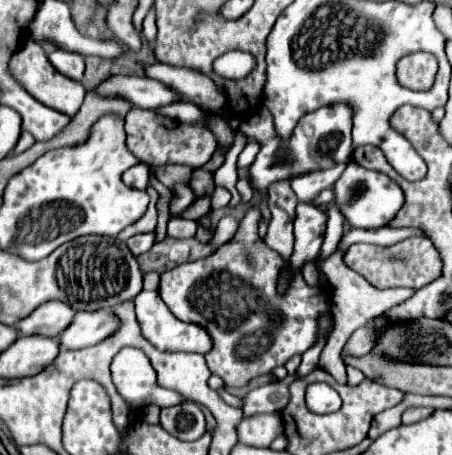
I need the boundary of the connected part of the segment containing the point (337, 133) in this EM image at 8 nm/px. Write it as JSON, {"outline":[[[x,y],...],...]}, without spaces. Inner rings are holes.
{"outline":[[[261,105],[249,119],[243,121],[241,131],[251,139],[261,145],[257,159],[249,167],[251,171],[251,183],[260,194],[262,200],[260,211],[263,218],[269,221],[271,213],[267,207],[268,187],[271,183],[277,183],[281,179],[289,181],[297,175],[305,175],[309,171],[321,171],[329,169],[337,163],[349,163],[351,161],[351,111],[347,105],[331,105],[331,107],[321,107],[313,113],[307,113],[299,119],[299,123],[293,129],[293,135],[289,139],[281,139],[275,131],[273,115],[271,111]]]}

